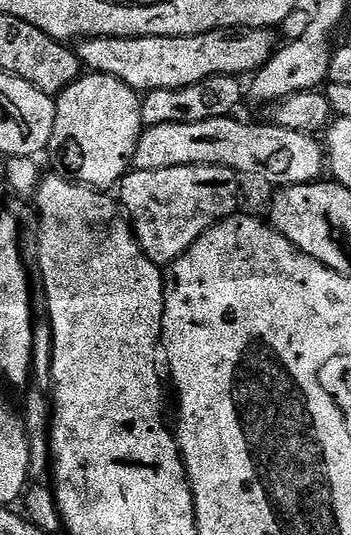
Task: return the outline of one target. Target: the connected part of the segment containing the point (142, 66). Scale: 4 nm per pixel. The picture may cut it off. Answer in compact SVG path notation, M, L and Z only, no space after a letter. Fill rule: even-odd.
M228 27L187 37L95 37L76 44L75 52L86 72L114 75L132 91L144 93L155 89L179 89L195 85L212 75L244 76L258 71L275 50L274 32L264 27Z

